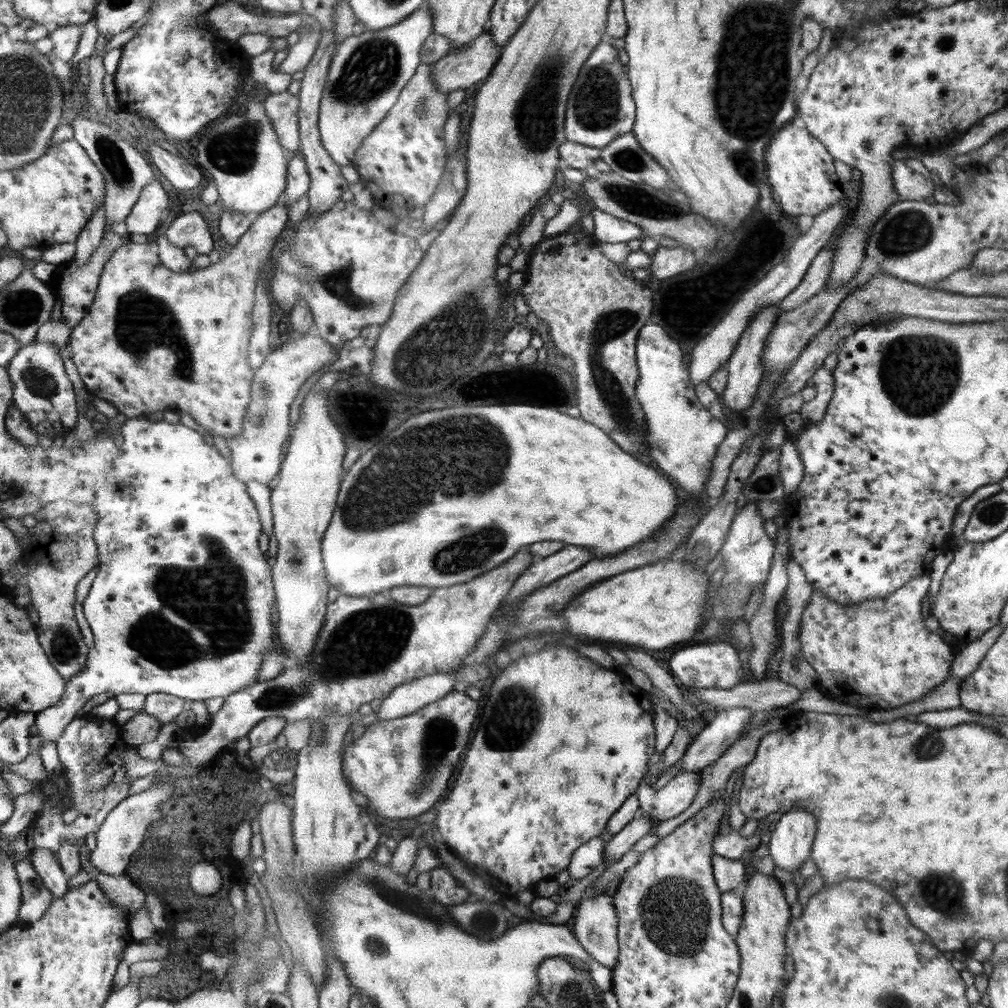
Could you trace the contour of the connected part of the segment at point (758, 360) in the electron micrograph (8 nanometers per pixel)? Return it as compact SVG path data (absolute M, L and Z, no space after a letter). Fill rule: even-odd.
M777 304L761 308L749 322L747 330L742 333L741 339L734 347L732 356L726 363L729 372L726 388L722 393L722 402L733 412L741 413L748 410L755 400L760 383L763 379L762 354L764 343L768 334L776 322L780 308Z

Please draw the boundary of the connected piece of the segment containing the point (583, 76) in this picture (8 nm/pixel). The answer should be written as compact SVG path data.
M604 39L582 65L565 111L564 130L567 141L602 150L634 128L636 106L632 100L630 79L625 66L618 59L618 52Z

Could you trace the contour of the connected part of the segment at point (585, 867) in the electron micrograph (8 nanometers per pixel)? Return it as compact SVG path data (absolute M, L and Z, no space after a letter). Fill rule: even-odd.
M596 836L579 846L571 856L567 871L573 878L582 879L592 872L593 868L604 862L605 844L600 837Z

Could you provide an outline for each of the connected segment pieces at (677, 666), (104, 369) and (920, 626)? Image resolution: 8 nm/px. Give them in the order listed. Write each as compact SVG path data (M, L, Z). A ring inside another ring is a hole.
M700 644L690 646L684 650L678 650L670 662L668 662L669 672L681 680L684 685L696 689L721 689L734 688L744 680L742 664L738 659L738 652L730 644Z
M274 205L272 209L262 212L260 215L252 217L252 221L248 230L240 237L240 240L230 248L228 255L225 258L220 259L219 262L211 264L206 268L196 269L195 272L186 272L186 273L177 273L168 270L162 263L161 260L155 253L152 253L148 243L139 244L132 241L121 244L110 256L108 262L104 265L102 274L99 278L99 285L88 314L84 315L84 318L78 323L72 330L71 335L69 336L70 348L72 348L72 360L75 362L75 367L79 372L80 378L83 380L84 386L88 391L88 394L93 398L102 398L109 403L111 402L117 409L118 412L122 412L127 418L136 418L137 416L147 416L150 412L162 412L166 410L172 410L172 412L184 414L189 414L200 426L205 430L205 433L213 432L213 434L218 434L222 438L234 438L237 434L241 433L243 427L243 418L246 414L246 409L248 408L249 402L251 401L251 382L253 379L253 369L248 361L249 353L249 340L251 337L251 330L253 329L253 306L255 305L255 286L262 279L266 266L268 266L269 256L271 255L273 246L279 237L279 234L283 231L283 228L288 224L288 214L289 210L284 208L284 205Z
M915 576L894 594L863 600L852 606L842 606L824 594L812 592L799 625L799 656L817 672L817 688L827 697L841 703L893 709L920 700L942 684L949 677L955 650L940 635L925 627L922 600L929 596L929 583L929 577Z

